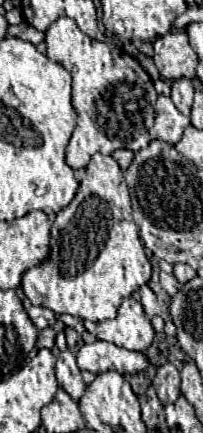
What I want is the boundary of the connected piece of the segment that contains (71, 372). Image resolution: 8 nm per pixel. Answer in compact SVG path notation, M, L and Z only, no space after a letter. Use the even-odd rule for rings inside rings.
M66 349L66 351L56 351L56 379L60 383L60 387L66 389L66 393L78 401L86 389L82 377L80 377L80 369L76 365L76 357Z

